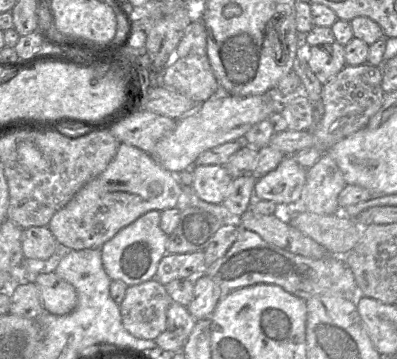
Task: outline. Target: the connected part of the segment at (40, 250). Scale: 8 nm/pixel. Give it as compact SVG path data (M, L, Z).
M31 227L23 229L22 251L26 260L48 260L59 252L59 244L45 227Z

